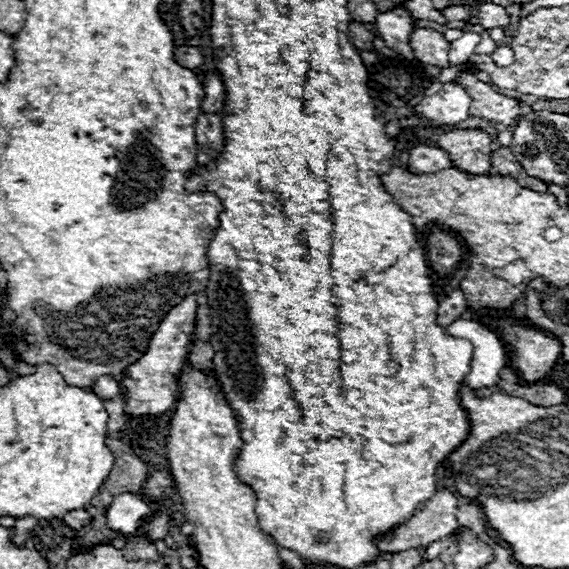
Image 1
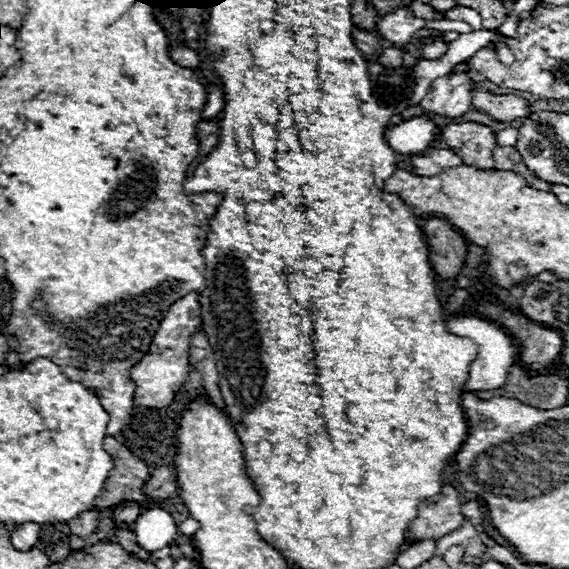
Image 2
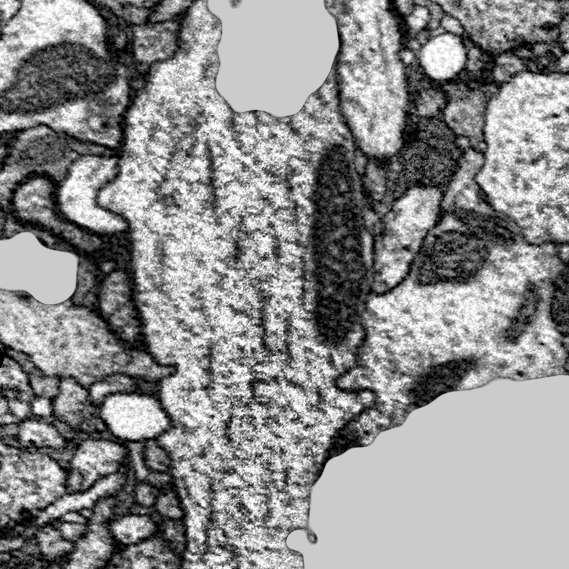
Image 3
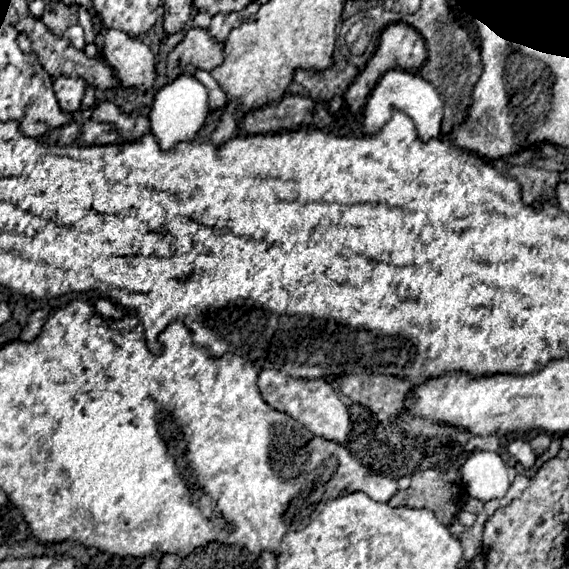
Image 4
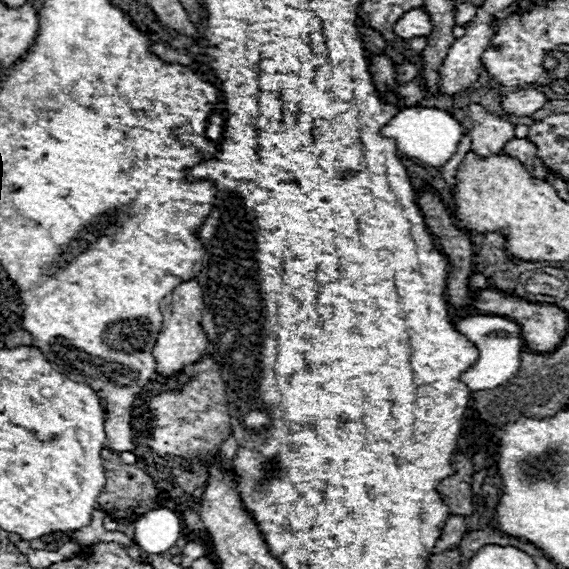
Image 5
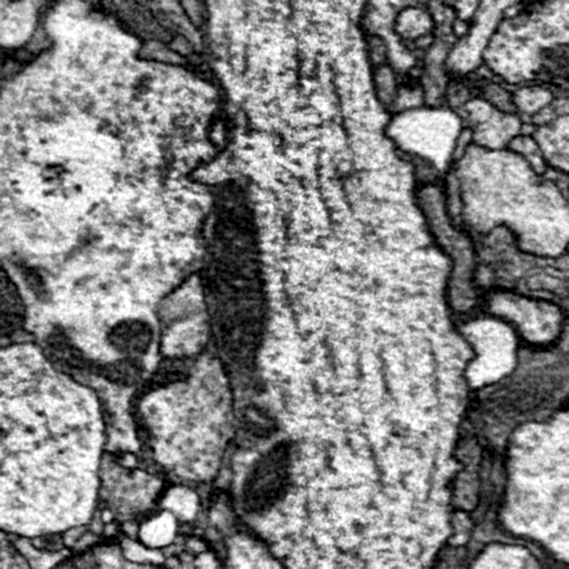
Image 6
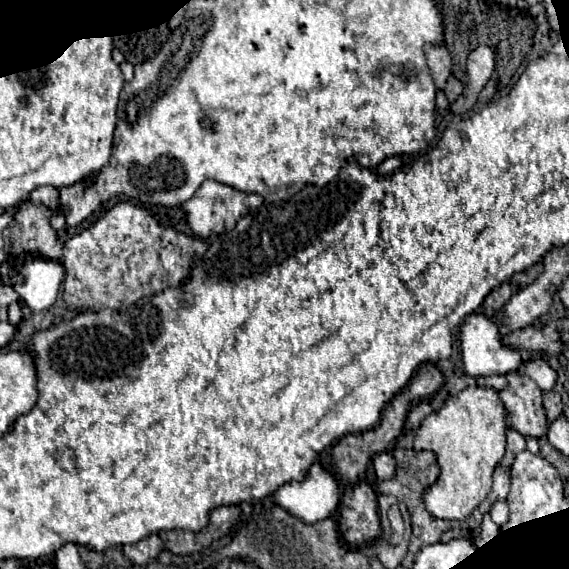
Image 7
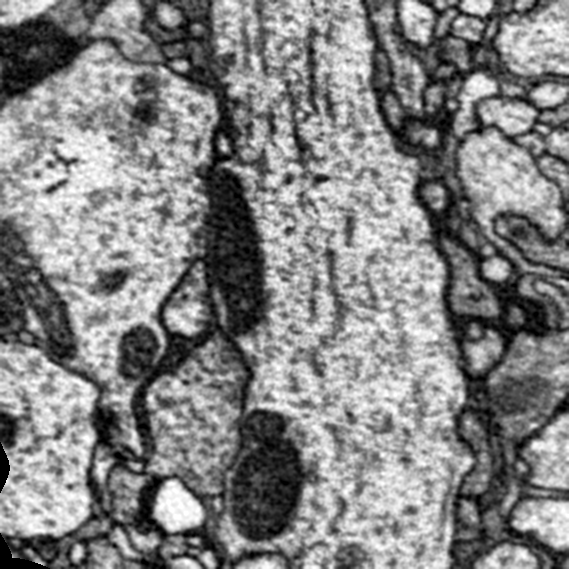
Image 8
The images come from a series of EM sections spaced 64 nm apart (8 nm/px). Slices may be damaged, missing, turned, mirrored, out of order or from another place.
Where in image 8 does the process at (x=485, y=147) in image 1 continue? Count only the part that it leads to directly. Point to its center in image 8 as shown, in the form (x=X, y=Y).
(x=514, y=116)

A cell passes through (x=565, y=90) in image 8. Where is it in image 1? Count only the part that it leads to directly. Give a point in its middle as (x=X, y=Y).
(x=490, y=106)

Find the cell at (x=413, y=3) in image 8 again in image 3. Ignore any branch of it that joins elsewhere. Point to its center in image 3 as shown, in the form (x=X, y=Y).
(x=128, y=529)

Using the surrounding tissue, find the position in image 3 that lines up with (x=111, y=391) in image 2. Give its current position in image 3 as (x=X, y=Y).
(x=469, y=199)

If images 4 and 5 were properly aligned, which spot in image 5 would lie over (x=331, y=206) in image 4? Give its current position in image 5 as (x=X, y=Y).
(x=373, y=308)

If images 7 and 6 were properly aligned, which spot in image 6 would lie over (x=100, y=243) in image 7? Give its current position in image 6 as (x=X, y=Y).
(x=168, y=434)

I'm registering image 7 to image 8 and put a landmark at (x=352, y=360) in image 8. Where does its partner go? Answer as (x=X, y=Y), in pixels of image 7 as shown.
(x=245, y=378)

